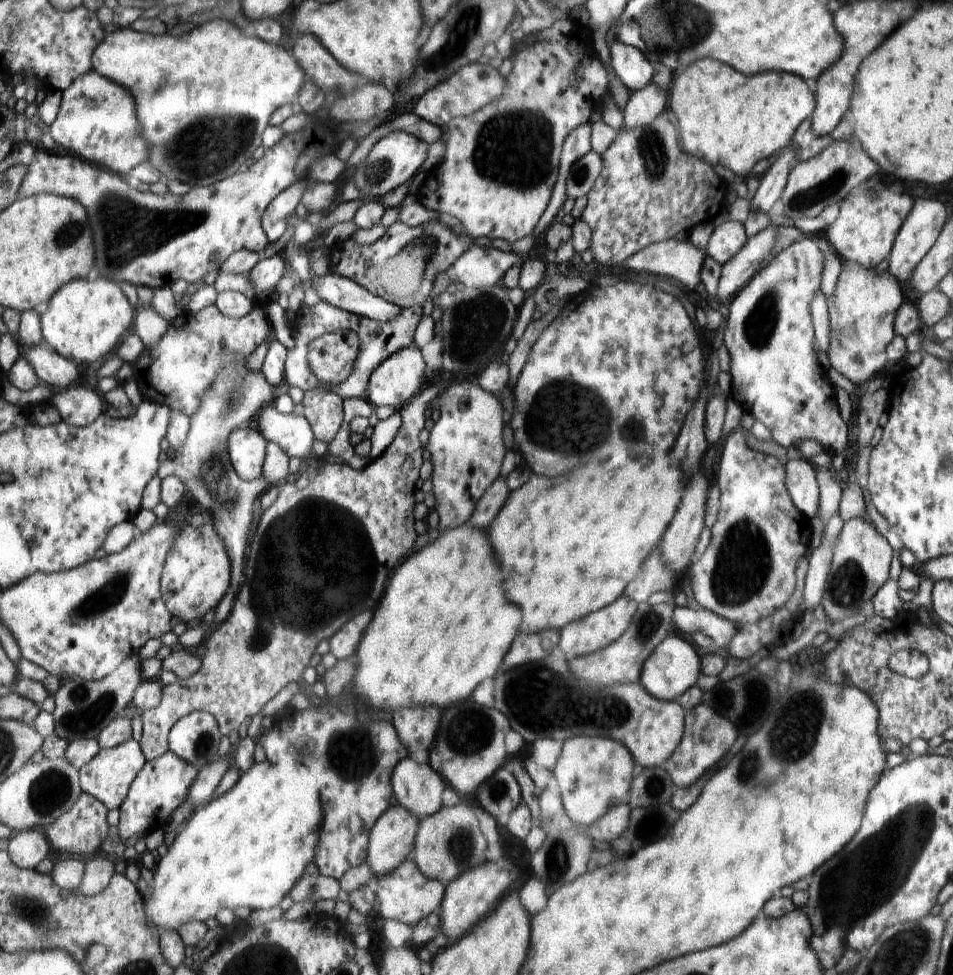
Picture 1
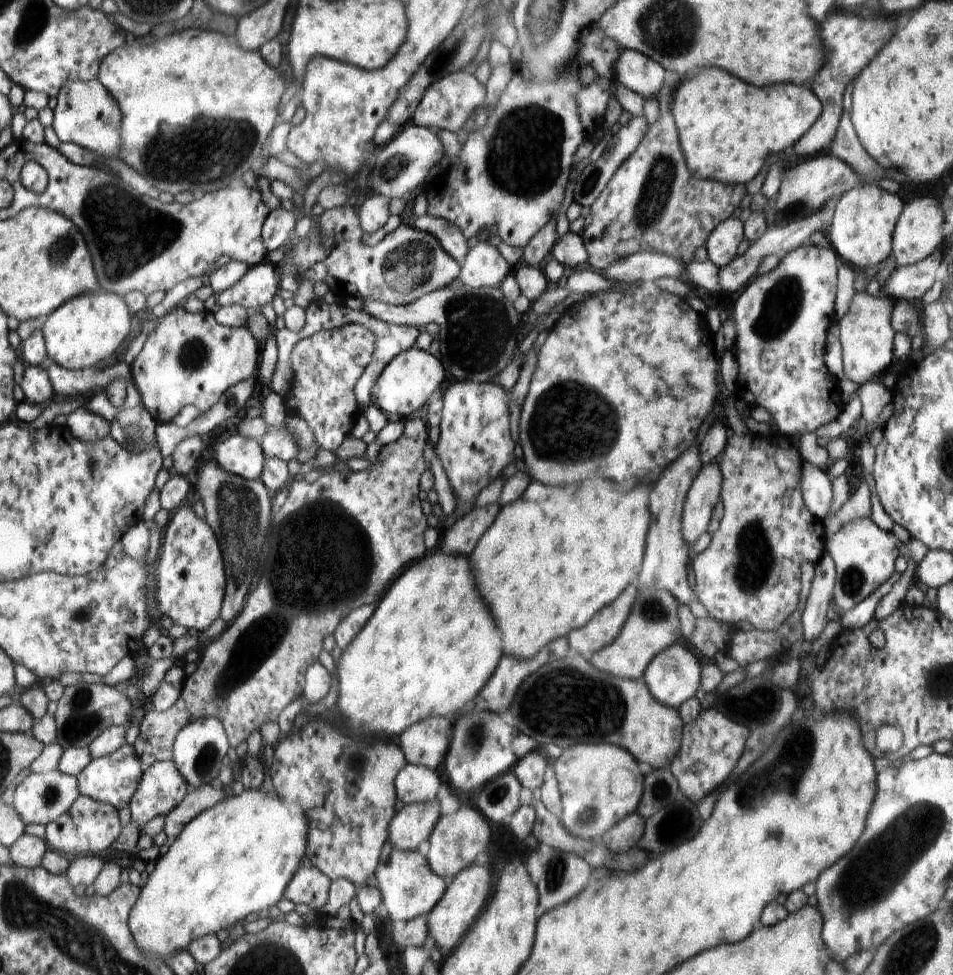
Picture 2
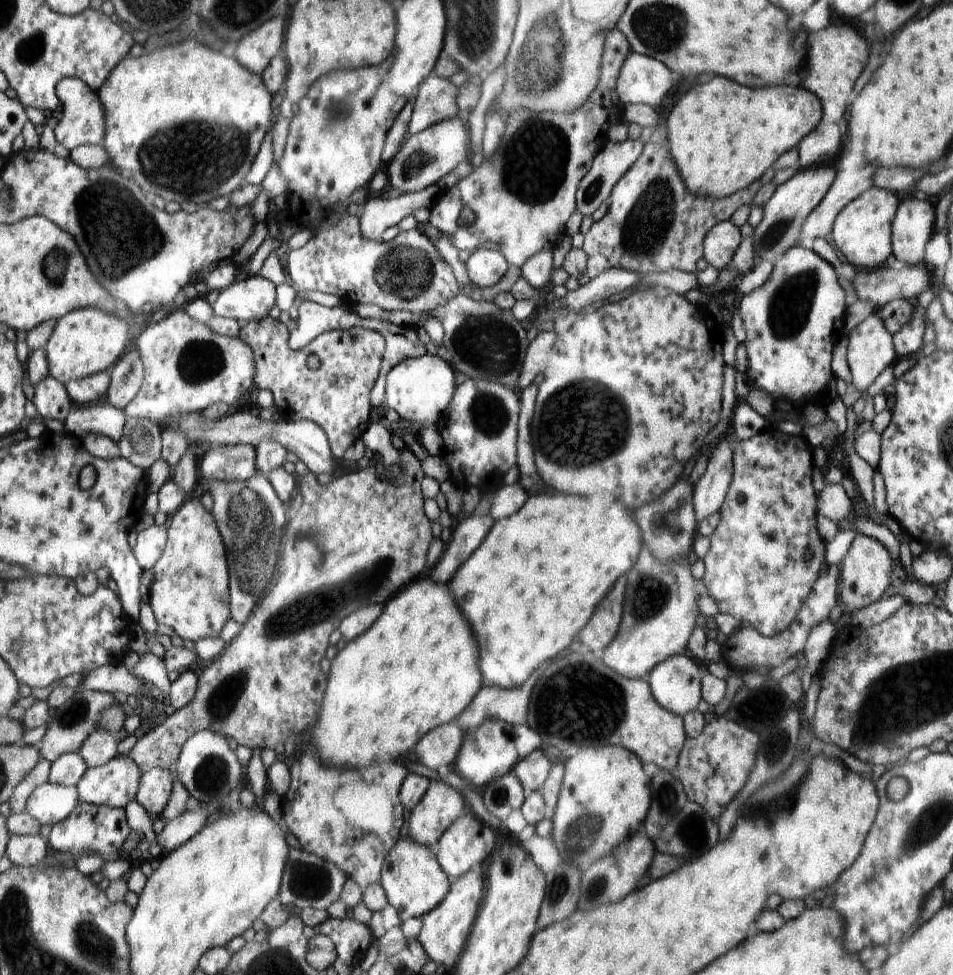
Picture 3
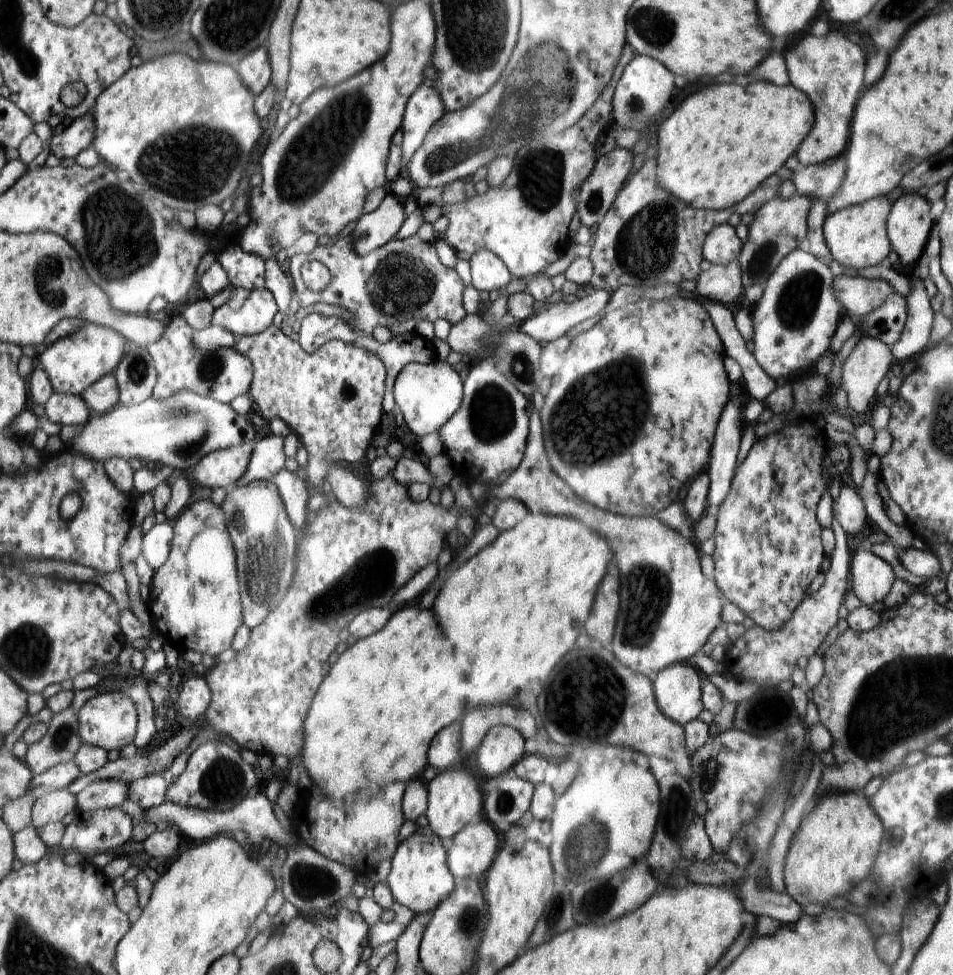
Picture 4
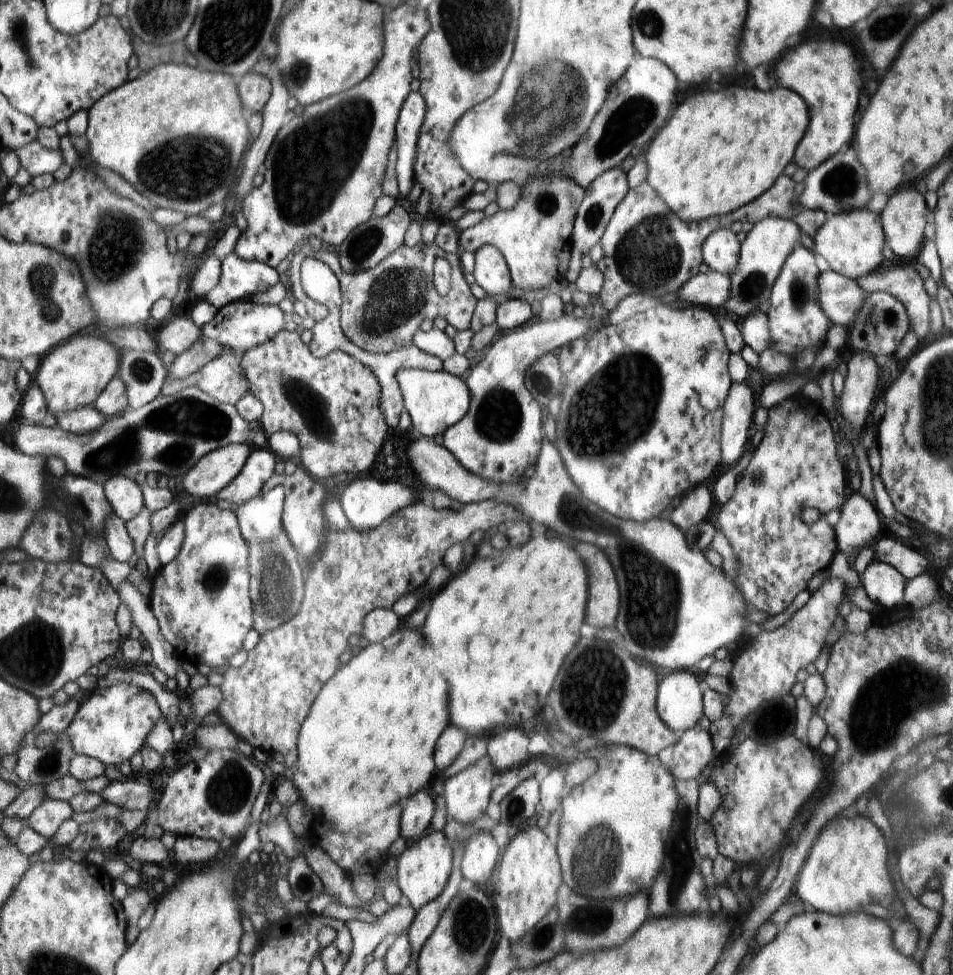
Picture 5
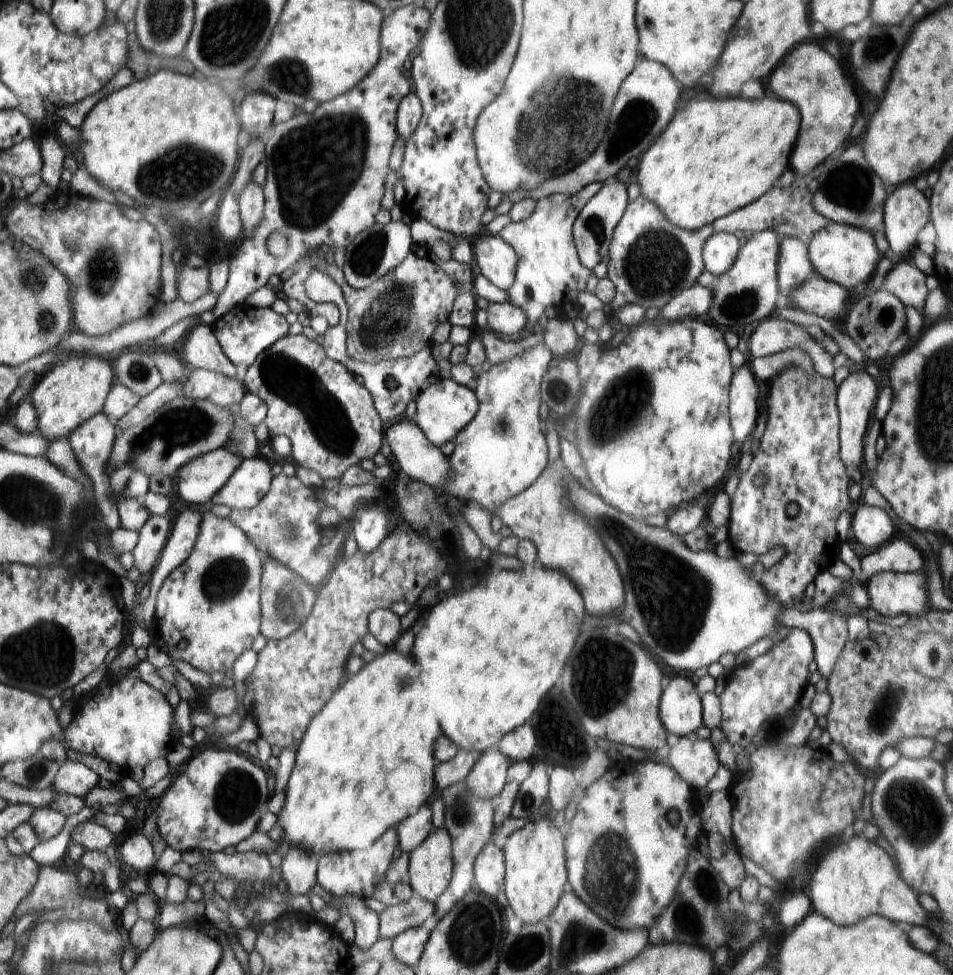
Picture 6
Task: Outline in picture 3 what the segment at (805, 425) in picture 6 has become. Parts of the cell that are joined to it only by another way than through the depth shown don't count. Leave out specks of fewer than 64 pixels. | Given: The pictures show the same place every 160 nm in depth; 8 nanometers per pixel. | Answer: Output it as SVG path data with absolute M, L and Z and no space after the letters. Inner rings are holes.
M767 425L756 436L752 436L745 441L738 440L737 446L733 453L733 482L731 488L725 498L724 504L719 510L720 522L714 529L712 536L709 537L711 542L710 550L701 558L705 564L705 575L703 577L704 584L708 589L708 596L712 597L718 604L719 612L731 614L734 618L741 622L748 622L750 627L754 627L765 637L771 637L785 631L792 621L796 618L798 611L802 608L806 597L810 594L812 586L816 579L820 576L820 568L825 563L825 544L821 534L818 533L816 527L817 497L812 487L812 470L814 462L812 459L813 448L807 442L806 438L801 435L790 435L780 432L780 429Z

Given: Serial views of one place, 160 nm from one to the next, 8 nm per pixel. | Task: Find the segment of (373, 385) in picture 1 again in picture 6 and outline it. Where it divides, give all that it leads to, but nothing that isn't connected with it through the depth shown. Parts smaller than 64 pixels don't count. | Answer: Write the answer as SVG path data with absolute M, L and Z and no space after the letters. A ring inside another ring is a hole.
M444 378L423 390L421 396L416 399L416 404L415 422L425 431L429 441L437 447L453 441L454 437L458 436L476 418L480 410L480 400L477 398L476 392L459 385L456 381Z

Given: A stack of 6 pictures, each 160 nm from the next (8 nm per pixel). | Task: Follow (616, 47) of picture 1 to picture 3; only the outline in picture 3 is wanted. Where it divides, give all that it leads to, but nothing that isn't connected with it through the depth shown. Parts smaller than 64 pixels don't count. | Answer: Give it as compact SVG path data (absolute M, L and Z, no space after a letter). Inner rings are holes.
M629 52L617 79L621 105L648 104L655 108L672 88L670 70L658 59Z

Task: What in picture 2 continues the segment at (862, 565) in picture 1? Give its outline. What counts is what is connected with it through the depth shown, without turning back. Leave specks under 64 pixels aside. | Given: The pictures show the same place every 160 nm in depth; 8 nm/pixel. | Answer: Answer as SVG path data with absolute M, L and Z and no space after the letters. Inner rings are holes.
M871 518L854 519L845 524L830 540L826 540L826 552L833 558L837 572L832 603L839 615L866 600L894 574L894 561L901 555L901 543L904 542L892 531L883 531Z

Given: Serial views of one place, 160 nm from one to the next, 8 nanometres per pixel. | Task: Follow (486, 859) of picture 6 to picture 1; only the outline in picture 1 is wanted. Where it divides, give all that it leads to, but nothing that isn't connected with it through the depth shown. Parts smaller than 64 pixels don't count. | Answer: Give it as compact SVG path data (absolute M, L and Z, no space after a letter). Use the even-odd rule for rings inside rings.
M462 803L453 807L443 805L432 816L420 818L414 862L428 878L438 879L438 882L449 886L462 873L480 866L485 861L486 847L480 821L470 806Z

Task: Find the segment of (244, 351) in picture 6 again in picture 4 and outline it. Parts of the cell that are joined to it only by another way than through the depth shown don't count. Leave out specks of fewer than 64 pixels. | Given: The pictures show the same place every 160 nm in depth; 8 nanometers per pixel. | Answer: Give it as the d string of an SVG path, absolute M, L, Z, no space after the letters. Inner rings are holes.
M234 288L234 294L224 305L215 308L211 324L230 331L237 338L264 333L276 316L278 308L272 293L266 289L246 290Z

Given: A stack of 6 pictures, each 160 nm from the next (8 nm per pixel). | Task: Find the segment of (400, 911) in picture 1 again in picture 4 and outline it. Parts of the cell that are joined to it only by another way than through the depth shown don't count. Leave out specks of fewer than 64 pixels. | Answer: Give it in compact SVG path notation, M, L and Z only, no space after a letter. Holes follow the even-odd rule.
M412 834L392 855L392 868L386 880L394 900L410 908L415 916L435 910L453 892L457 880L447 865L447 851L439 836Z

